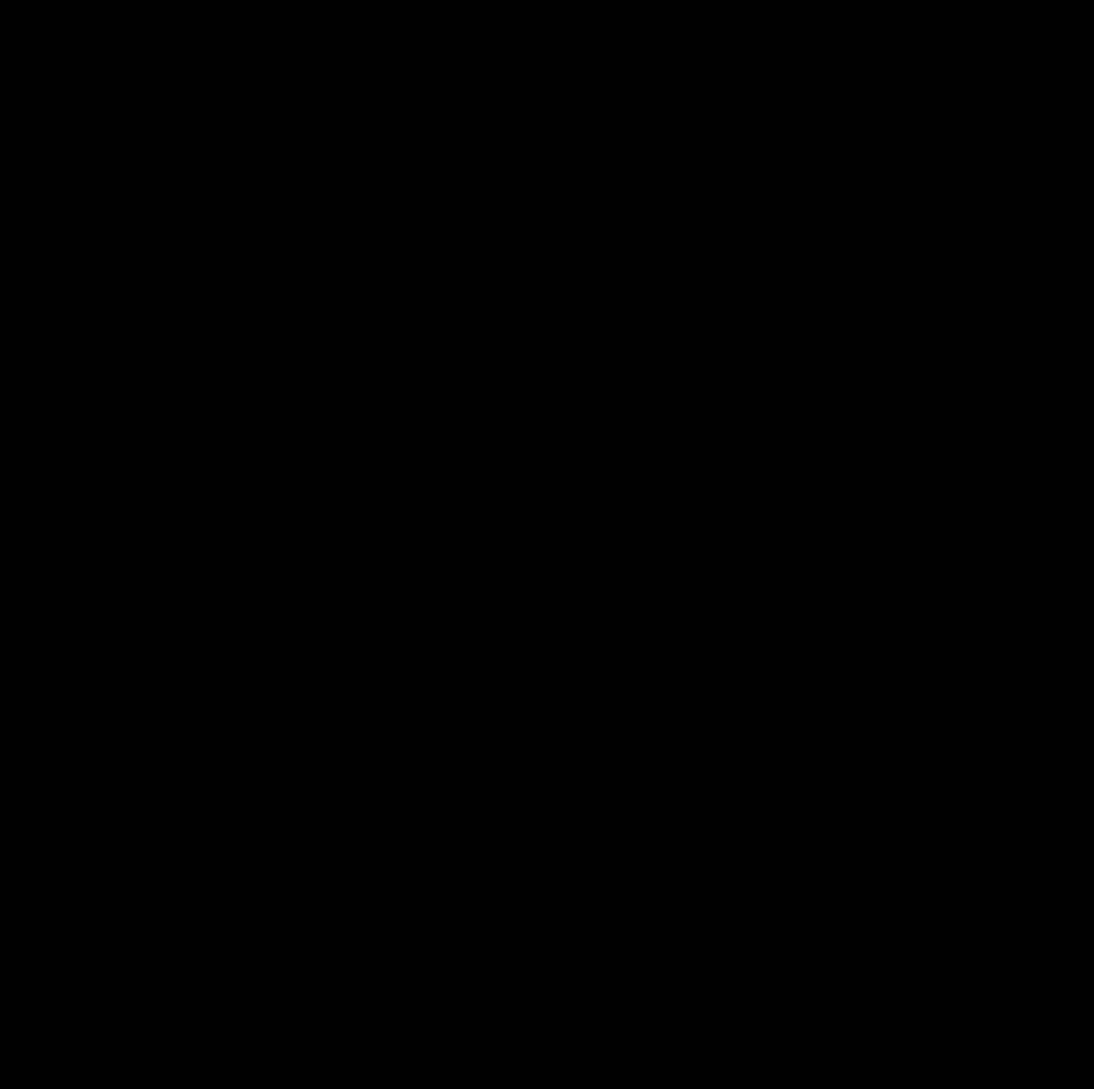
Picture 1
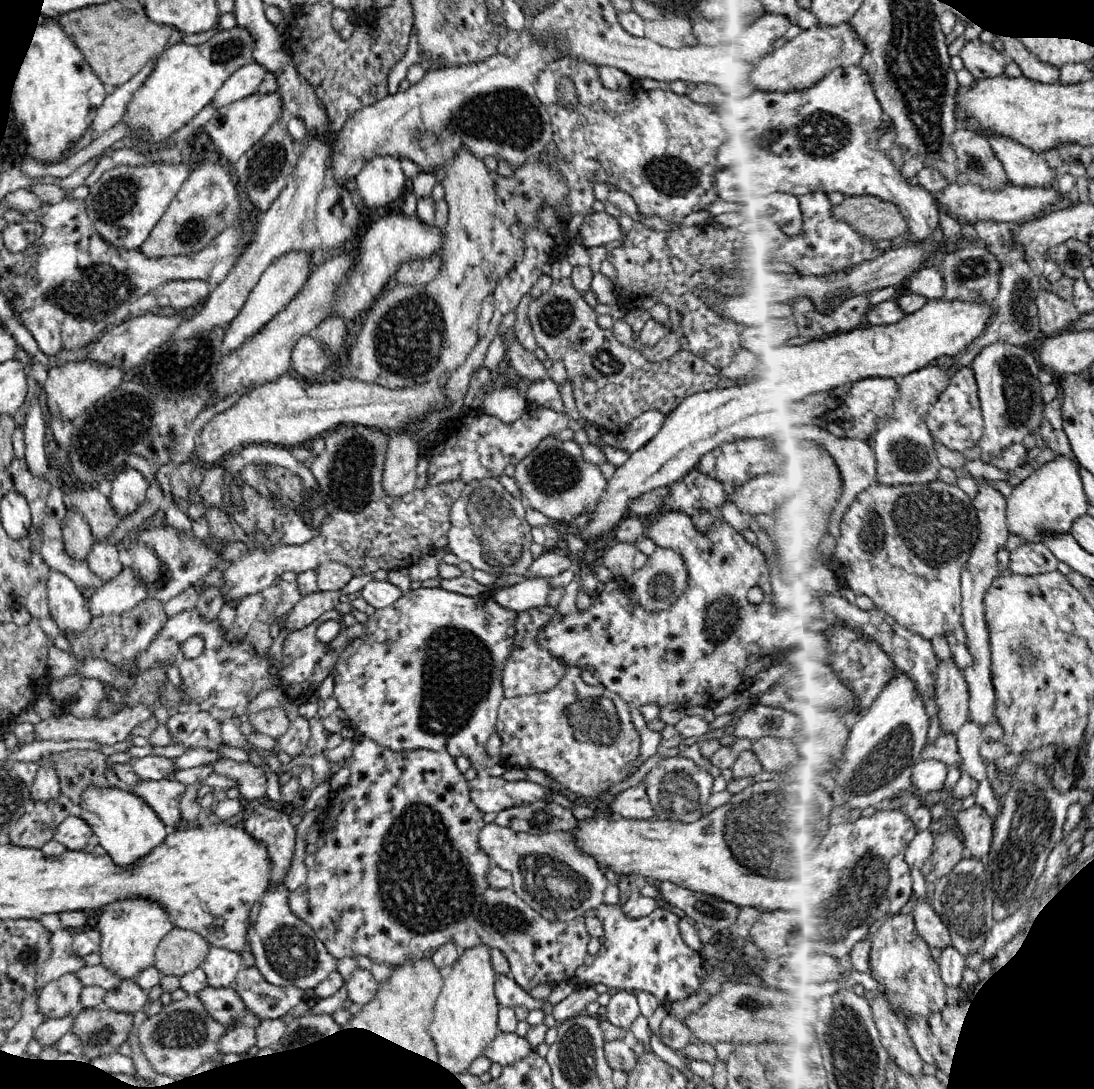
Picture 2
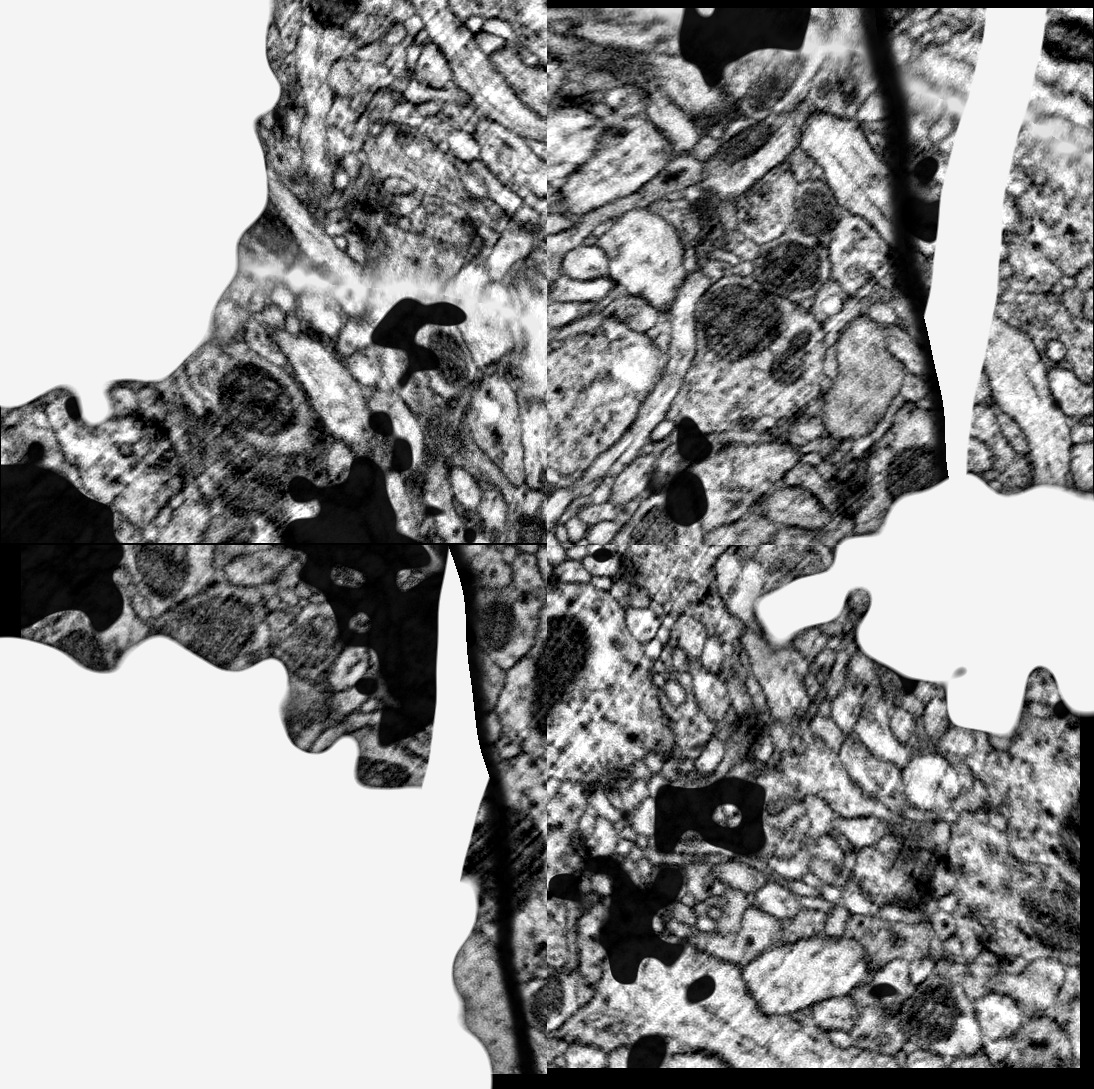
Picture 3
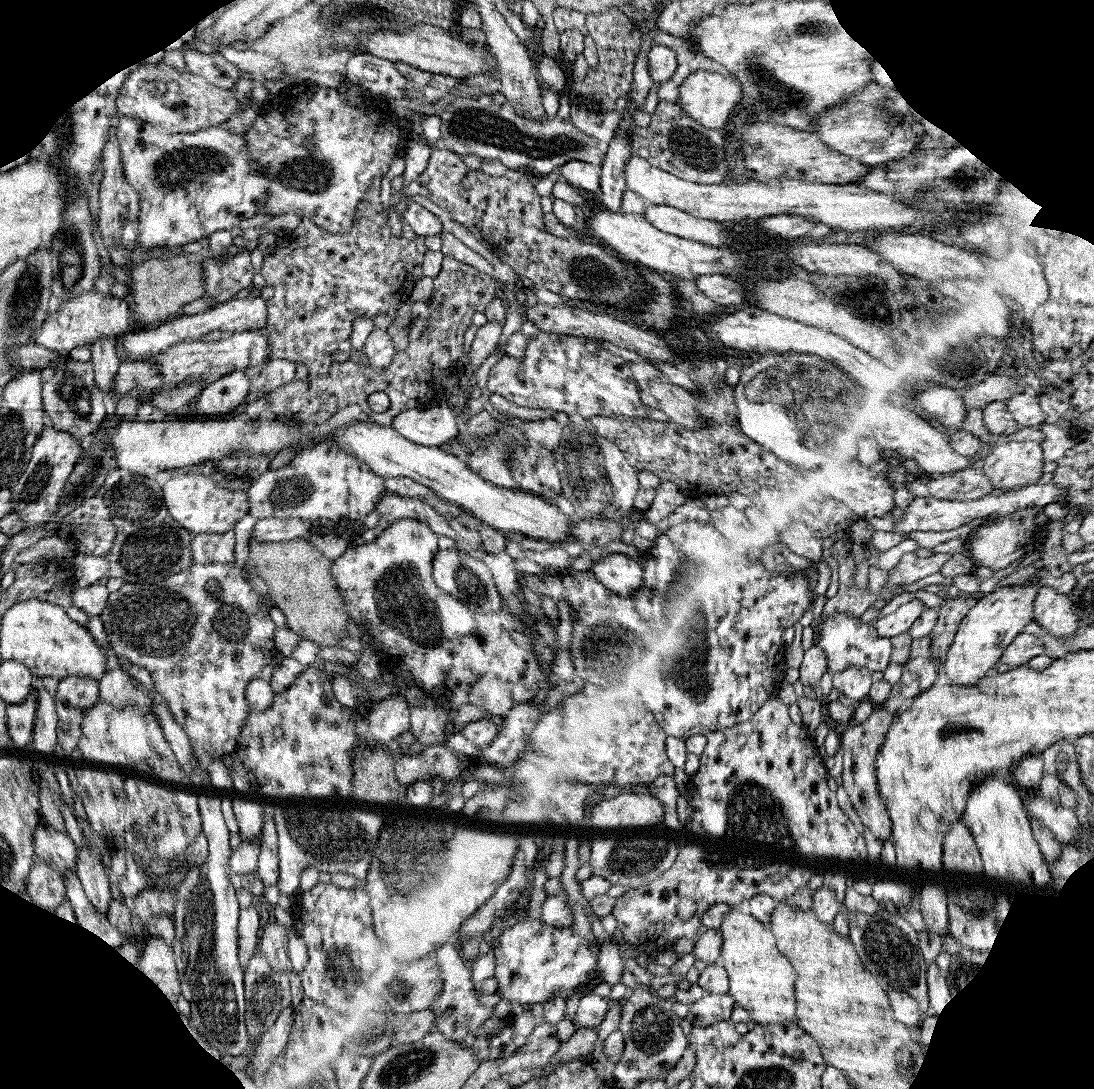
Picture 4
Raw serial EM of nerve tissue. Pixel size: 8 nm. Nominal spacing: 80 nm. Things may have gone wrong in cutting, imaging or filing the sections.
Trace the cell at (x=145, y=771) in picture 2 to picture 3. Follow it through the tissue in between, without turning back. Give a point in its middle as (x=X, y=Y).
(x=776, y=899)

